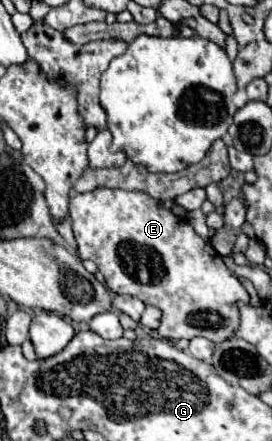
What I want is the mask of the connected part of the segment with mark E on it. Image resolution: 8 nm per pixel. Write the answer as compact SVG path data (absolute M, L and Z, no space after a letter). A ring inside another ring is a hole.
M97 187L89 193L73 193L69 217L73 221L73 233L79 245L81 259L93 259L97 263L107 287L113 293L129 293L141 299L145 305L153 305L163 311L167 329L159 329L161 337L167 337L171 341L193 337L225 341L233 337L239 323L235 303L249 301L249 295L239 279L227 269L217 251L193 231L187 219L173 215L149 193L107 187Z

